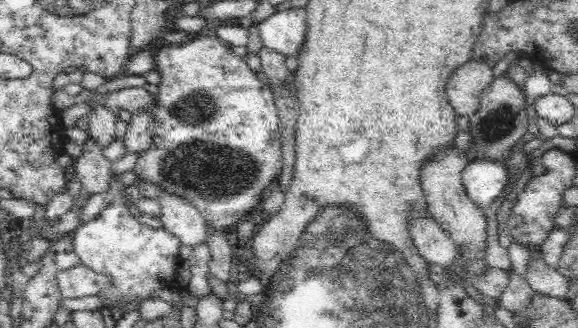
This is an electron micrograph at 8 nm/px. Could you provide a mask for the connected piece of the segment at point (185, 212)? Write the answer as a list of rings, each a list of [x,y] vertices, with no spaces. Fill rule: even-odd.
[[[161,191],[159,203],[158,218],[163,222],[163,229],[175,235],[182,245],[193,248],[207,241],[205,218],[192,203],[175,198],[165,191]]]

